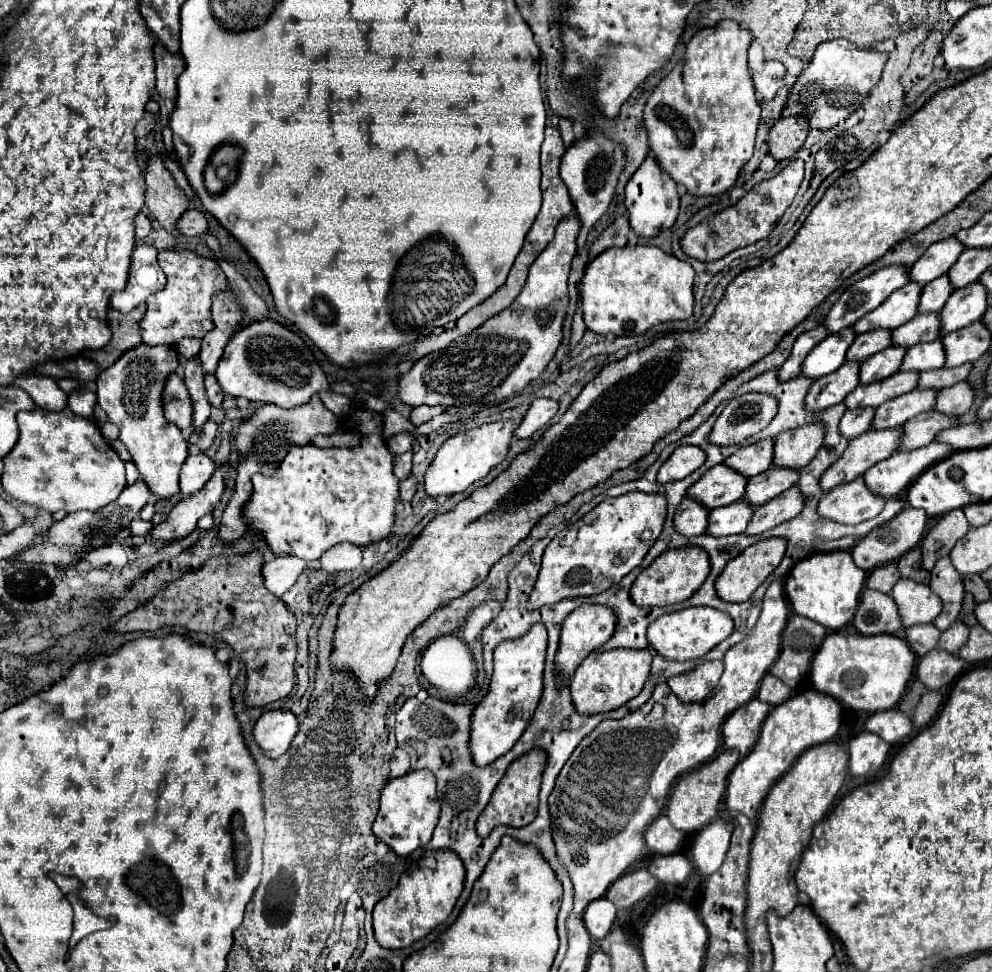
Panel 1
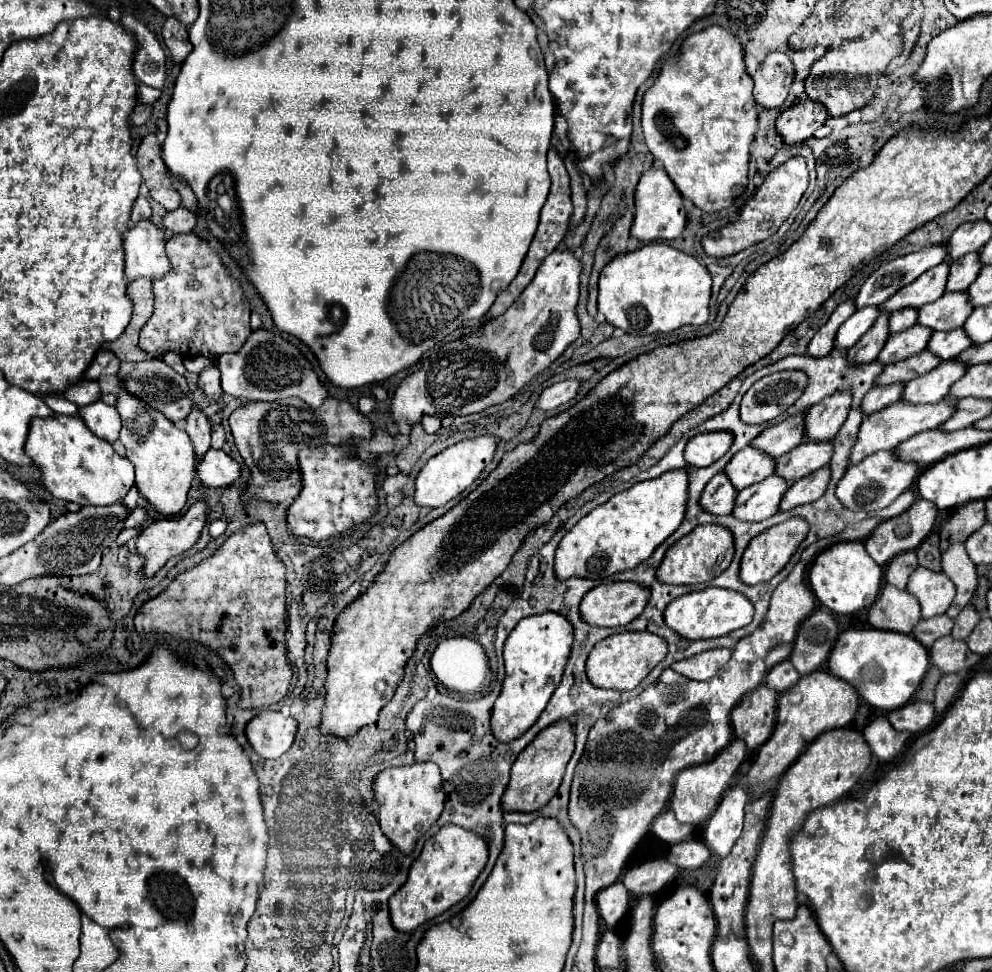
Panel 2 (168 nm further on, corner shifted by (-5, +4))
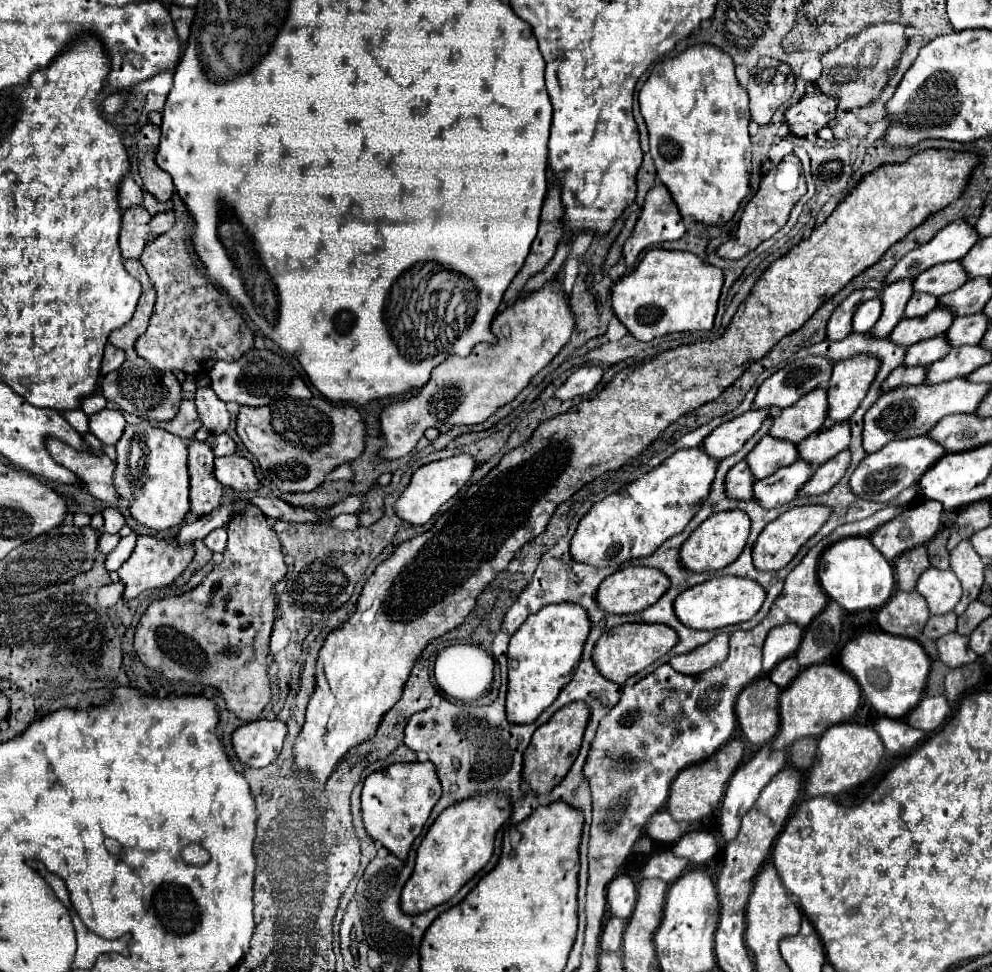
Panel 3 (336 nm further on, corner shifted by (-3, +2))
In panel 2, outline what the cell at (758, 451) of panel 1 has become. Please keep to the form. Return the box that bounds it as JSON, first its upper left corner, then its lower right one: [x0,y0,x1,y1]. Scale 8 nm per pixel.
[751,414,805,458]

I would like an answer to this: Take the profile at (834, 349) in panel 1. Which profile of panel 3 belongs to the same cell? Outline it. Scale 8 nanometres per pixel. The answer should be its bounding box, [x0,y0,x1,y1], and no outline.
[851,298,881,334]

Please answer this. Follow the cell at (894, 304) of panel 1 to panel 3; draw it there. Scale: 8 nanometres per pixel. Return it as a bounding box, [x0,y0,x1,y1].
[913,262,967,296]

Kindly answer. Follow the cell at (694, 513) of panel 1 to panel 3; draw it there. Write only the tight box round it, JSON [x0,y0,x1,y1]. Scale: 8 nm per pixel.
[725,462,753,500]

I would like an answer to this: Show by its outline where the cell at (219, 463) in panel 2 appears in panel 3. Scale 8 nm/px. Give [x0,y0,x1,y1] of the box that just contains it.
[215,454,259,492]

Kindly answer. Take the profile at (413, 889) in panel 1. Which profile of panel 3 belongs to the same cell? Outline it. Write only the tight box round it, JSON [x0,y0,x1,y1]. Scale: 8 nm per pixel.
[401,794,511,916]

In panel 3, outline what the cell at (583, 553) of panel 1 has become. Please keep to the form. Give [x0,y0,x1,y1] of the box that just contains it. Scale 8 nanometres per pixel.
[571,448,717,568]

